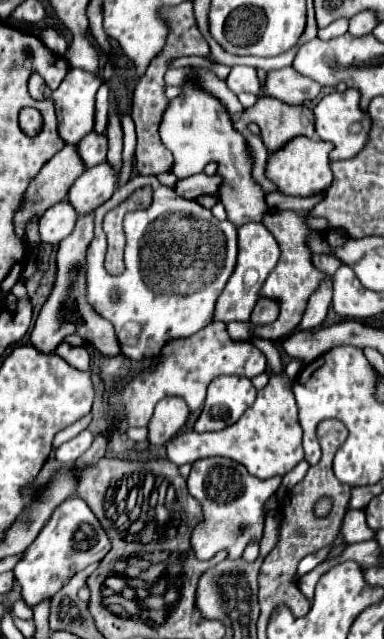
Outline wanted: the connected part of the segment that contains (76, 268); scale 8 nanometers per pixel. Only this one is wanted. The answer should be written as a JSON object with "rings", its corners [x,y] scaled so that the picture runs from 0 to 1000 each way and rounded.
{"rings":[[[242,335],[211,338],[195,347],[190,363],[154,379],[148,404],[143,404],[143,413],[148,413],[143,444],[81,516],[81,535],[91,545],[107,545],[107,551],[138,551],[174,523],[206,523],[227,529],[242,538],[242,545],[253,545],[273,557],[299,557],[315,548],[310,535],[299,532],[294,507],[263,498],[227,473],[227,441],[221,441],[227,407],[221,401],[227,401],[227,385],[237,376],[242,376]]]}

